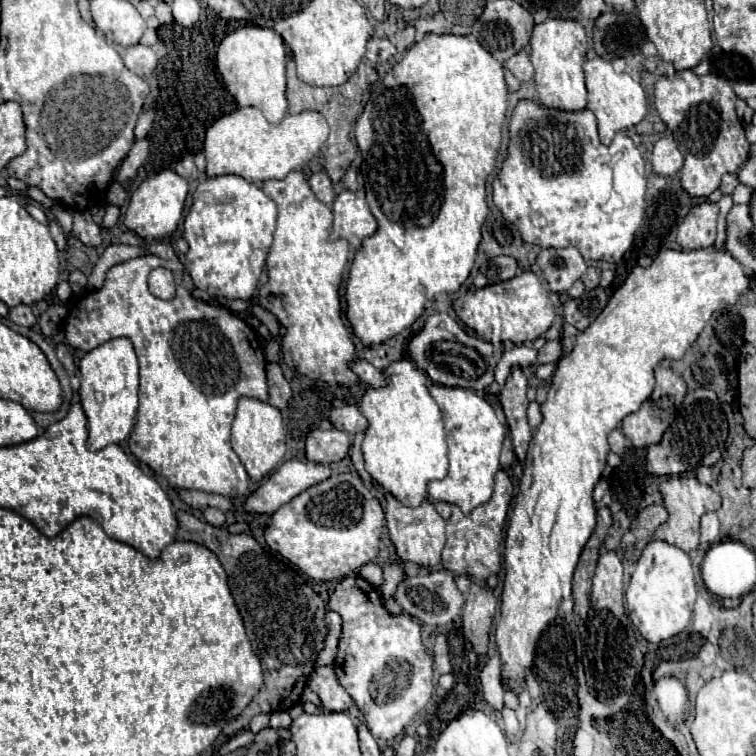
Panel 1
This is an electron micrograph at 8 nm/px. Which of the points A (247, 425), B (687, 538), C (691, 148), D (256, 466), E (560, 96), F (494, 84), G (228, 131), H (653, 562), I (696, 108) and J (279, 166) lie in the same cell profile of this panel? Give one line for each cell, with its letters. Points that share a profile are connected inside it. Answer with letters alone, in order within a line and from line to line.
A D
B
C I
E
F
G J
H

